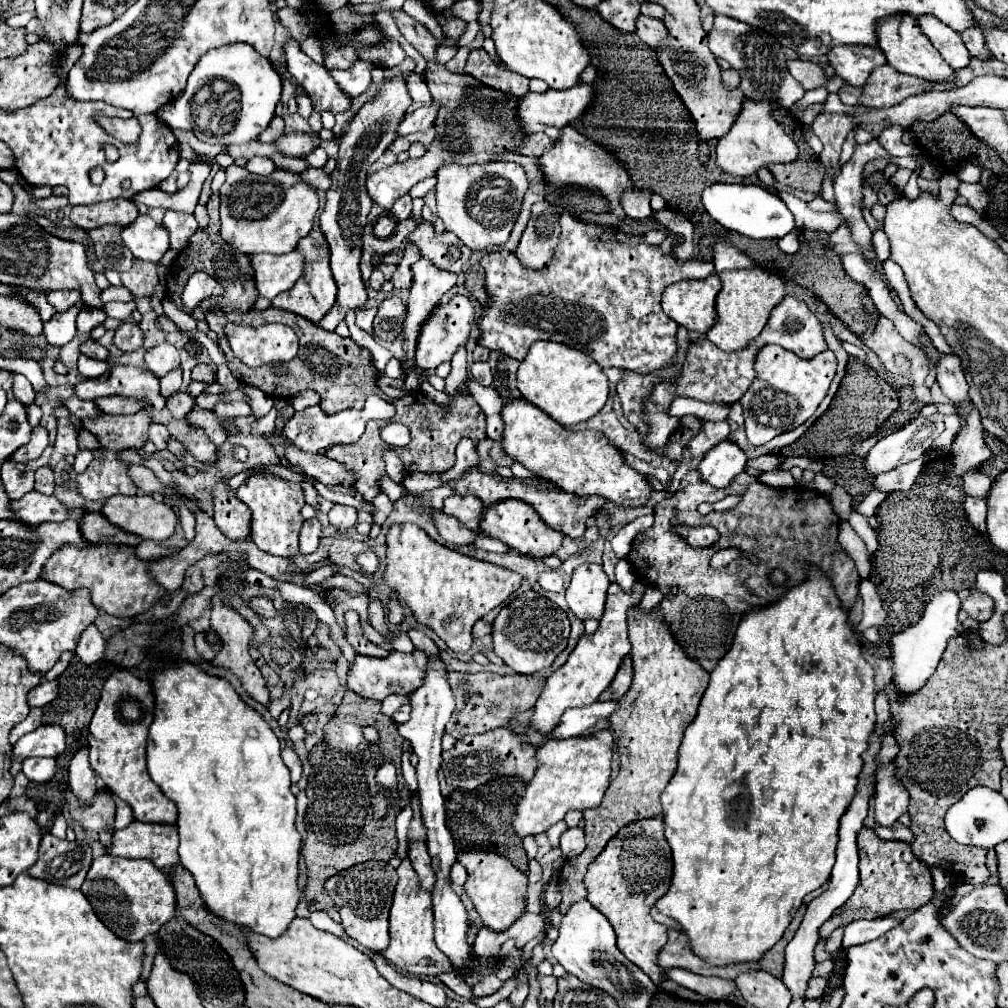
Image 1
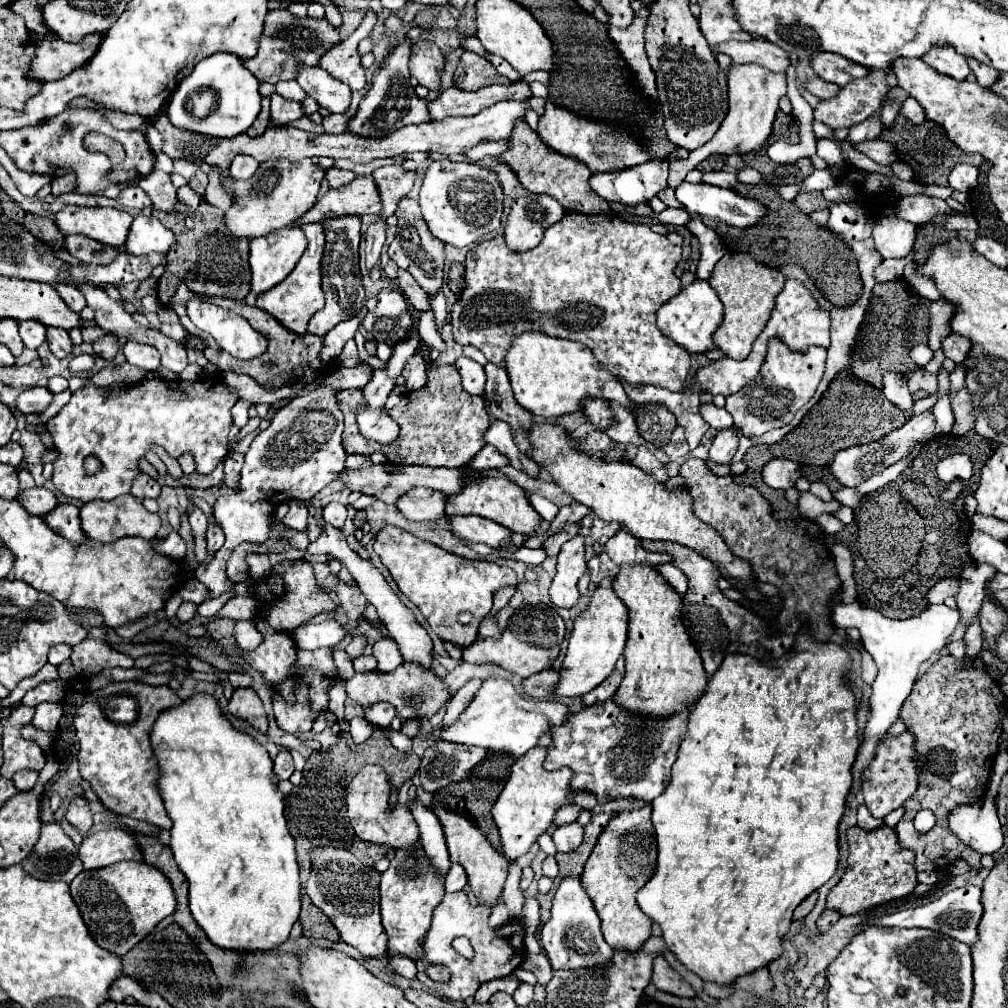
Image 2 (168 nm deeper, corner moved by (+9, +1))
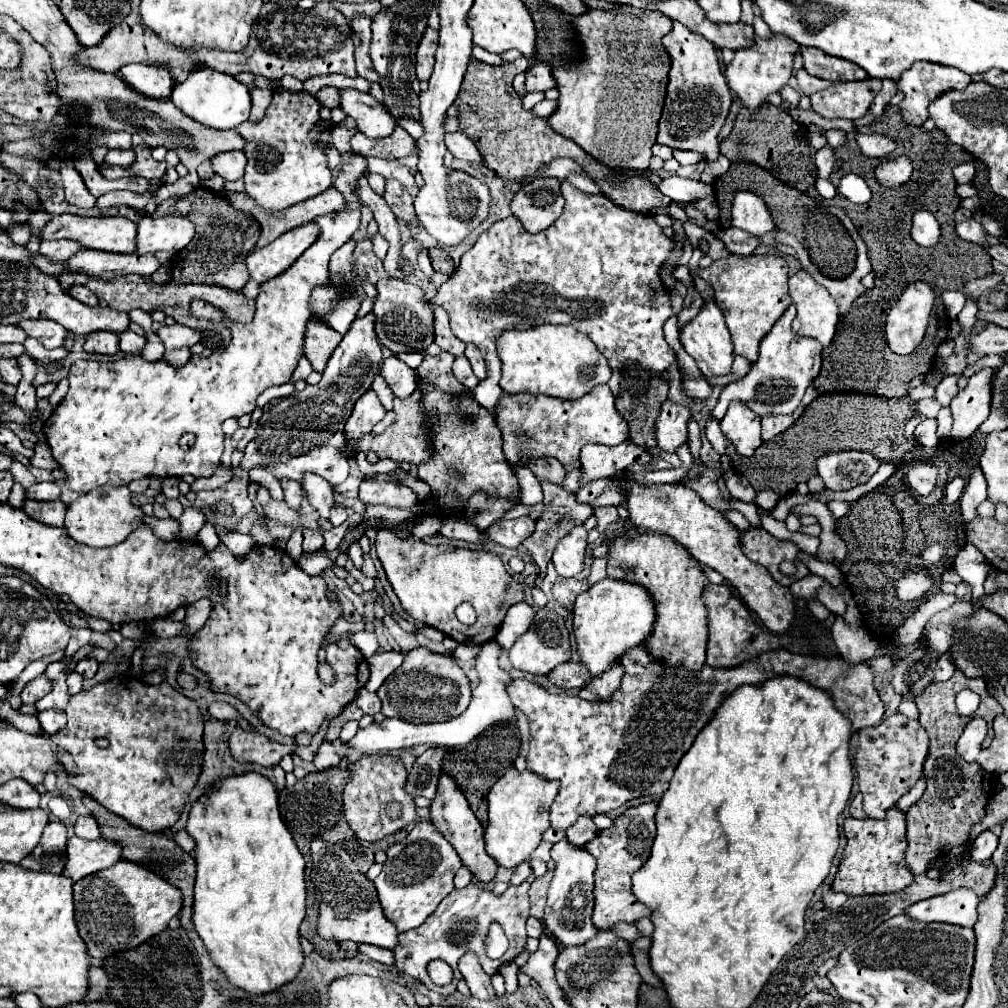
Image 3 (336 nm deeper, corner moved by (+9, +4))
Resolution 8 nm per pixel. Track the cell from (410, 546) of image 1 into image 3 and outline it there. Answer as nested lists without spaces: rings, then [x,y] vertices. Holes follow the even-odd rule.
[[[387,528],[377,532],[375,548],[401,608],[411,618],[441,630],[459,644],[483,644],[493,640],[509,610],[507,600],[515,600],[515,604],[525,600],[525,586],[507,572],[501,558],[493,552],[431,546],[415,536],[403,540]],[[461,602],[469,602],[475,608],[477,622],[473,626],[459,624],[455,618],[455,608]]]

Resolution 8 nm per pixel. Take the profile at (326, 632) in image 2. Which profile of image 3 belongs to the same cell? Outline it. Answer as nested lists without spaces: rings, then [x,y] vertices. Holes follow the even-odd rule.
[[[363,630],[363,632],[353,634],[351,640],[353,640],[353,644],[363,652],[365,658],[371,658],[371,656],[377,652],[377,648],[379,648],[379,642],[377,642],[375,632],[365,632],[365,630]]]

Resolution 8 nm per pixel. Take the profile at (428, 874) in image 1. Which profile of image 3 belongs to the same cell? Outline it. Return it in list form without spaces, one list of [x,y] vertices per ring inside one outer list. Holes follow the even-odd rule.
[[[393,754],[361,756],[355,762],[349,762],[347,768],[351,772],[351,778],[343,790],[343,812],[359,840],[367,842],[381,840],[383,836],[389,836],[417,820],[415,802],[403,788],[407,780],[407,770],[399,756]]]

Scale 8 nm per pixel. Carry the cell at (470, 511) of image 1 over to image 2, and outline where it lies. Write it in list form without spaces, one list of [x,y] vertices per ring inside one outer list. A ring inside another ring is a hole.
[[[415,487],[397,501],[397,509],[411,521],[437,521],[441,519],[443,507],[447,505],[447,495],[441,491],[431,491]]]

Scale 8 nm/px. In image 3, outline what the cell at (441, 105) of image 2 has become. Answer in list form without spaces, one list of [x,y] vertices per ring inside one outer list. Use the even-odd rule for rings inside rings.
[[[537,62],[531,72],[527,72],[527,92],[533,90],[549,90],[555,88],[555,78],[551,74],[551,66],[547,62]]]

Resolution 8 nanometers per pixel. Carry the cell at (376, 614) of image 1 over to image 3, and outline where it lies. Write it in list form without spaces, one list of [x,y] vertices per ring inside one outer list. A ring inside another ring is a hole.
[[[377,652],[375,656],[369,658],[369,668],[371,668],[371,678],[365,684],[365,688],[369,692],[377,692],[379,686],[385,682],[385,678],[389,674],[393,674],[403,662],[403,654],[401,652]]]

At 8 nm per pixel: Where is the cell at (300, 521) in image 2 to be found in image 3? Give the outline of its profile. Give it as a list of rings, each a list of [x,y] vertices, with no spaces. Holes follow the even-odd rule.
[[[281,478],[281,488],[285,492],[285,502],[289,508],[297,510],[299,504],[301,504],[301,496],[303,496],[303,488],[297,480],[287,480],[287,478]]]

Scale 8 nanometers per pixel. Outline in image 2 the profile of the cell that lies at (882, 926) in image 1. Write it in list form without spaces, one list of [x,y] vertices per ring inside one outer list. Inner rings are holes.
[[[965,885],[959,889],[949,891],[941,899],[915,907],[915,909],[905,909],[893,915],[885,915],[879,919],[879,923],[871,923],[871,927],[925,927],[925,929],[935,929],[943,935],[949,935],[953,939],[959,939],[967,943],[969,947],[979,941],[979,921],[983,917],[983,903],[981,903],[981,887],[975,885]]]

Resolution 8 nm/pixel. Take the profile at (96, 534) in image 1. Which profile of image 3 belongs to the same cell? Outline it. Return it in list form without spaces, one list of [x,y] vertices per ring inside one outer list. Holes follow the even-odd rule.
[[[27,500],[23,502],[23,512],[33,520],[39,520],[47,526],[63,526],[67,506],[61,500],[51,500],[51,504],[43,504],[43,500]]]

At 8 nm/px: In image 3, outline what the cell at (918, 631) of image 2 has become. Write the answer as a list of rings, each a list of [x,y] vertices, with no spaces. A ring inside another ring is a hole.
[[[966,544],[957,552],[957,558],[953,563],[953,569],[961,576],[962,580],[972,586],[972,602],[976,602],[979,596],[985,592],[983,582],[991,570],[991,564],[987,558],[971,544]]]

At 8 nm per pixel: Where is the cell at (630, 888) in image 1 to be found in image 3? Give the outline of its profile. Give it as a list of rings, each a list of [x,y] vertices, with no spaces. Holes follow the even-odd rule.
[[[647,802],[633,806],[621,814],[615,824],[607,830],[601,830],[595,840],[585,844],[585,850],[595,856],[597,870],[595,870],[595,910],[593,910],[593,924],[597,930],[609,930],[619,922],[635,924],[639,918],[649,916],[651,910],[641,904],[631,892],[631,874],[639,870],[649,858],[649,850],[655,838],[655,812],[657,804]]]

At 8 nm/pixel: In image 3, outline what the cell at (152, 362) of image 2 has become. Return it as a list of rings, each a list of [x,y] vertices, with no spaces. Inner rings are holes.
[[[127,330],[119,334],[119,350],[127,354],[139,354],[145,348],[145,338]]]

